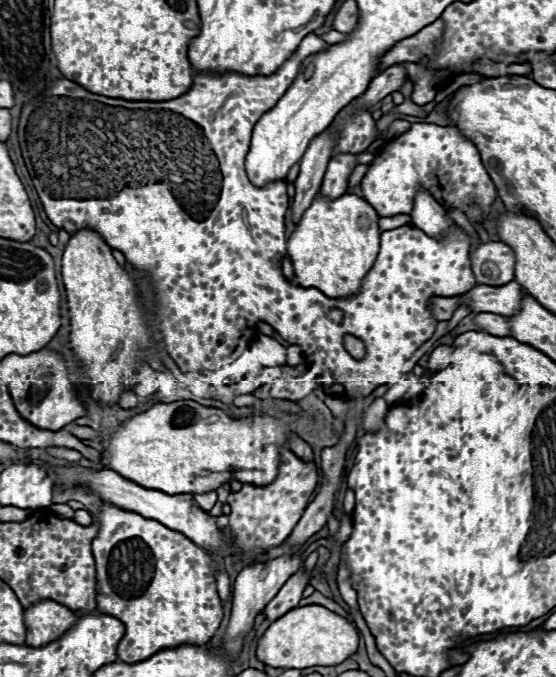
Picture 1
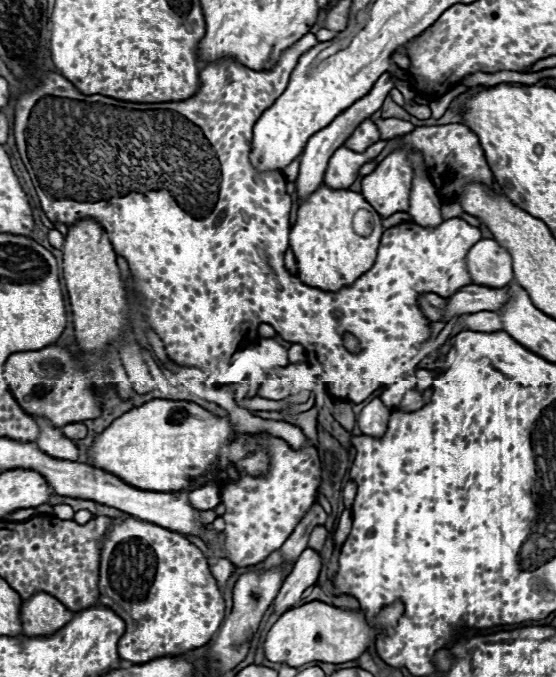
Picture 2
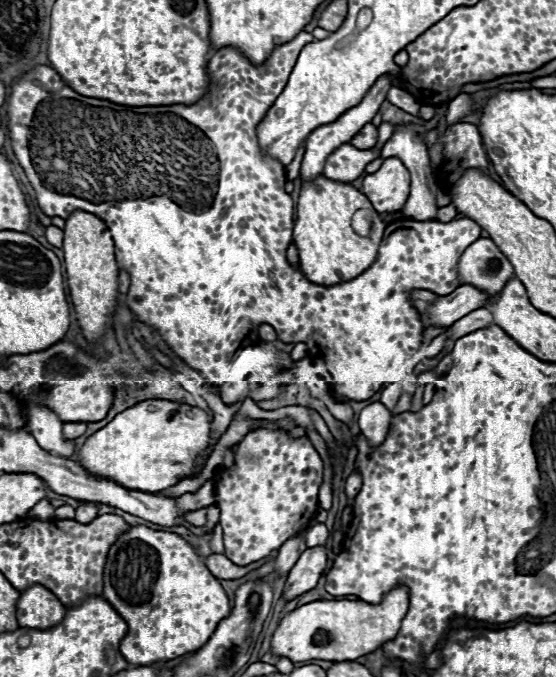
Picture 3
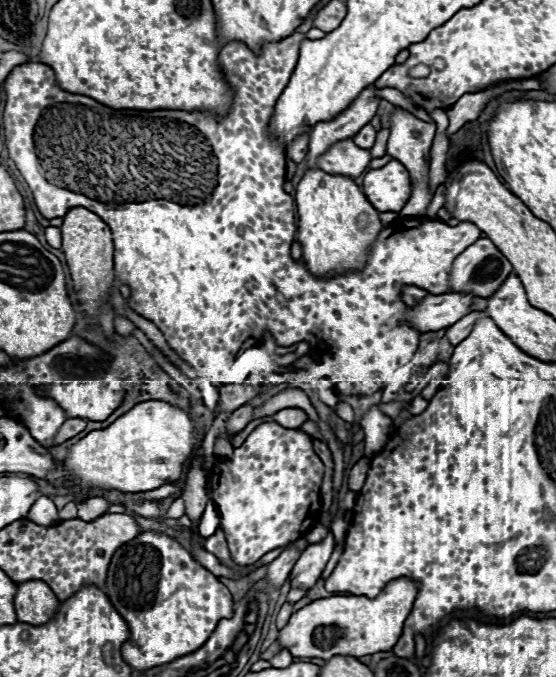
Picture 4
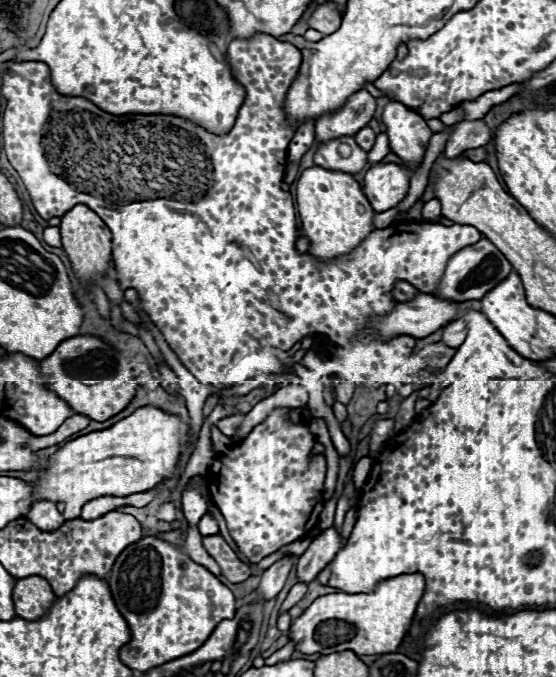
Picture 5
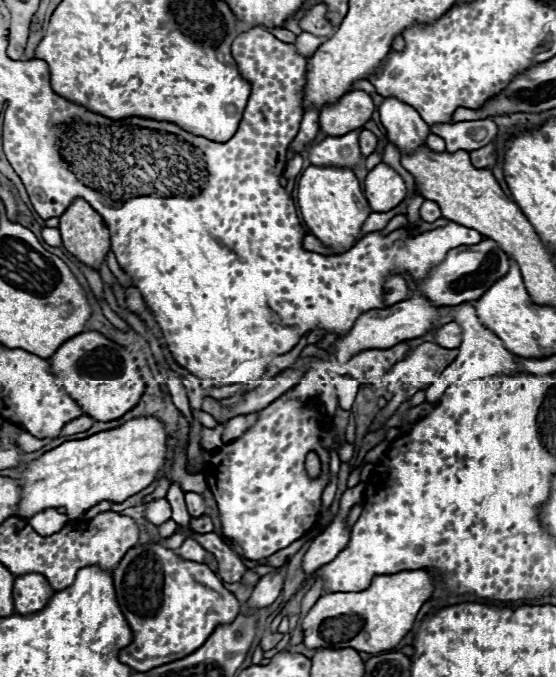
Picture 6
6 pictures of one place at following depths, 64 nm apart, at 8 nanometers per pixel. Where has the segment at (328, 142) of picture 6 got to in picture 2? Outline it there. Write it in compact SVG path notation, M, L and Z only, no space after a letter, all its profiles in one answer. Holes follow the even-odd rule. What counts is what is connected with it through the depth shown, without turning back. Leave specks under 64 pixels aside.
M378 140L376 144L372 144L364 152L352 152L346 146L338 148L328 162L328 168L324 174L324 184L328 184L330 188L336 188L336 190L348 188L358 178L360 166L370 162L372 158L376 158L384 146L386 146L386 142Z

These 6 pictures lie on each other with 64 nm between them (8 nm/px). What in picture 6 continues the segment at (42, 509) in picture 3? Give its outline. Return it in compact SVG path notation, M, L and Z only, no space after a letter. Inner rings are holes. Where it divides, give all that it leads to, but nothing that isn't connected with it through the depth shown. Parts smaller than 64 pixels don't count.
M54 508L44 510L44 512L38 512L36 516L32 516L32 518L28 520L28 524L32 524L32 528L34 528L40 536L42 536L42 534L44 534L44 536L50 536L50 534L62 530L62 528L66 526L66 522L68 522L68 516L56 512Z

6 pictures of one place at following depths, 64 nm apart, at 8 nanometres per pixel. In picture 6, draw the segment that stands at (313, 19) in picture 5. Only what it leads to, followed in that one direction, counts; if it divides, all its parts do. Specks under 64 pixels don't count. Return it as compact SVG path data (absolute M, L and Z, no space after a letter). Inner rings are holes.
M318 4L310 8L300 20L300 28L314 36L328 36L332 32L332 24L326 20L326 6Z

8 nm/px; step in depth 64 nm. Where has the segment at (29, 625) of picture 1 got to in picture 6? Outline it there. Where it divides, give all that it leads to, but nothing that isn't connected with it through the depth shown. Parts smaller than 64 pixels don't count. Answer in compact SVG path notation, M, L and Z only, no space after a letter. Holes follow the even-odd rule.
M30 572L14 580L14 608L18 614L34 614L42 610L52 594L52 586L38 572Z

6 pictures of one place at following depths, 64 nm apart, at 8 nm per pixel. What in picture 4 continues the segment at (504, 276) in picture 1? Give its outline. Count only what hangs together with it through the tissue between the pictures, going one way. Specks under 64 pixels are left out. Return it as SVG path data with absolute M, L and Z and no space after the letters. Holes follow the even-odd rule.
M480 238L456 256L450 270L450 290L478 298L492 296L512 272L512 264L488 240Z

